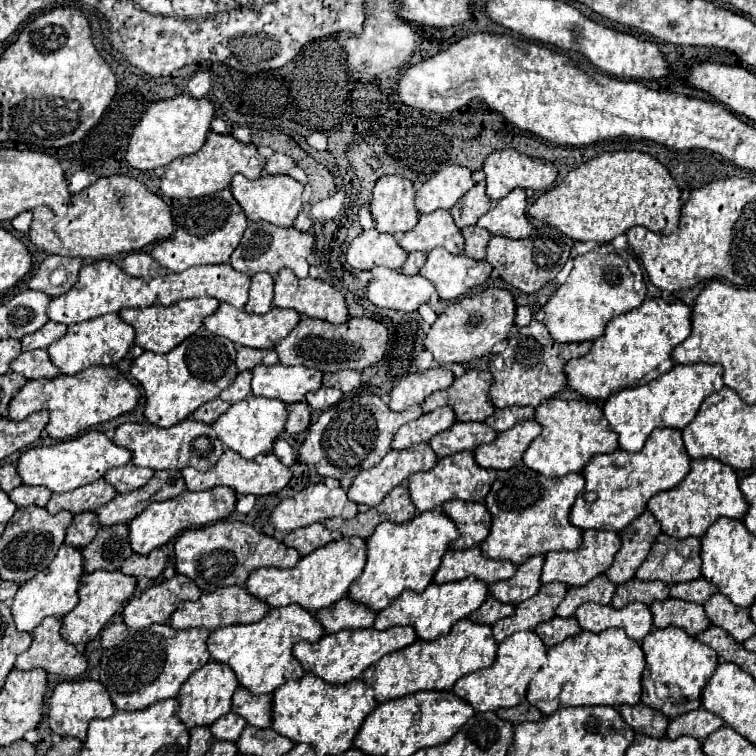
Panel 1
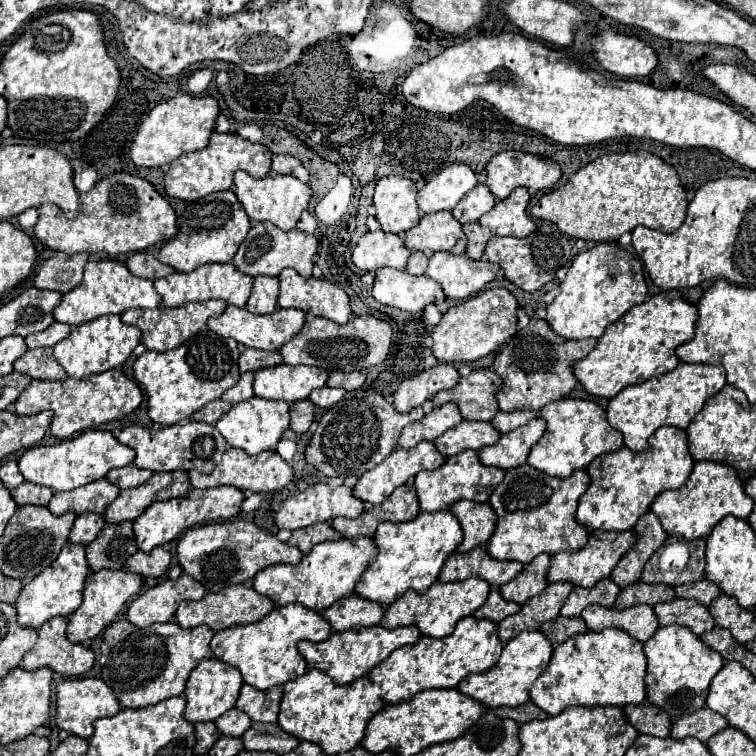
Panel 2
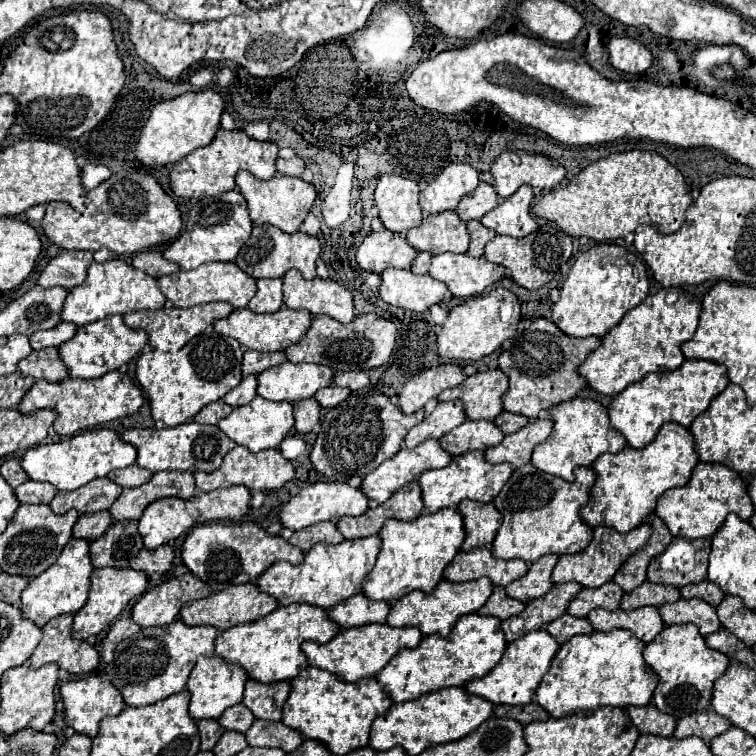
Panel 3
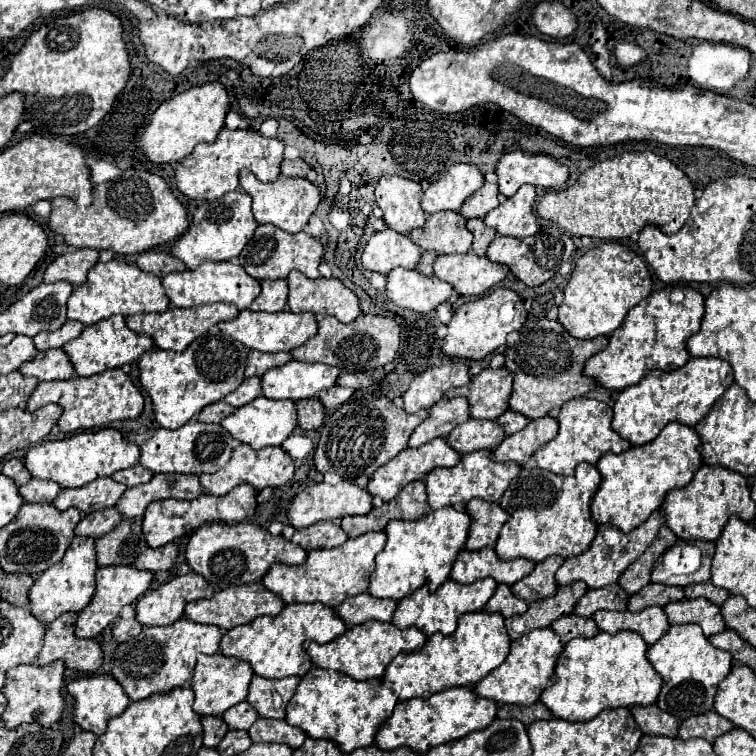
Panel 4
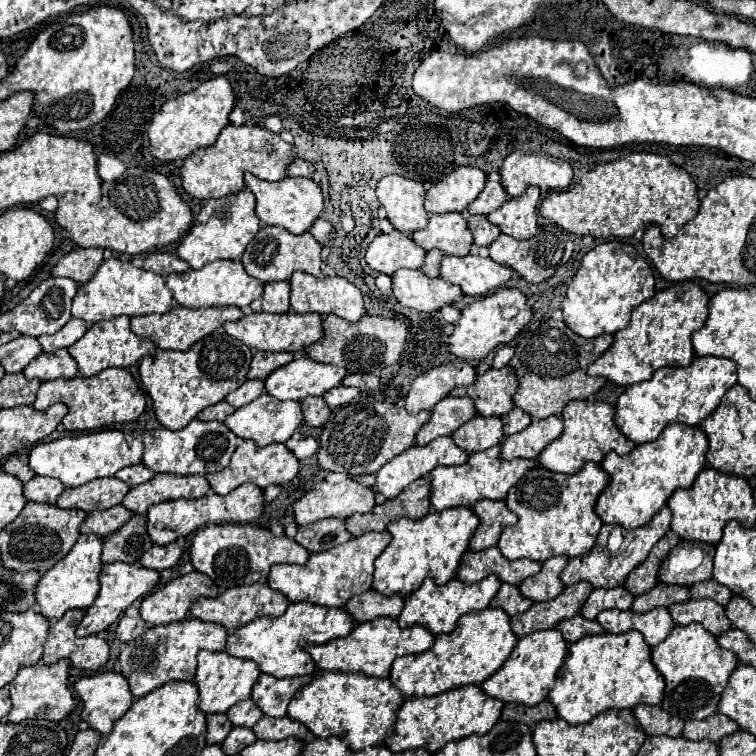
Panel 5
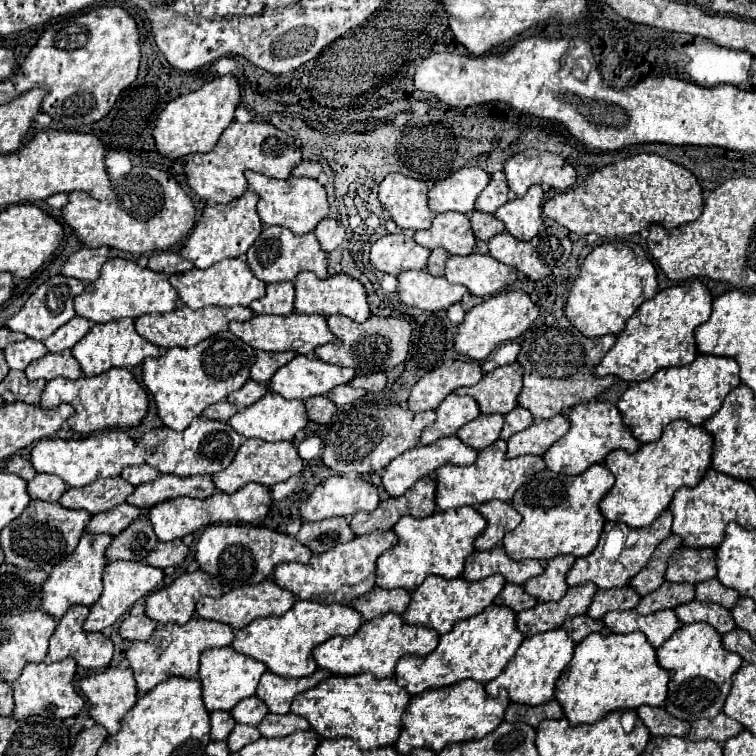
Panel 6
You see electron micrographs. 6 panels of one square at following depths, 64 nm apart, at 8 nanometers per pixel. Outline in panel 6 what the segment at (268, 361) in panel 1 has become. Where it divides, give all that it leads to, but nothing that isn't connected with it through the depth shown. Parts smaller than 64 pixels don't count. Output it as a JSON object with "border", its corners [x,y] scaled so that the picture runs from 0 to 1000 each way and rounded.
{"border":[[[341,466],[341,476],[333,484],[331,500],[336,505],[354,508],[357,500],[365,495],[365,489],[376,481],[381,481],[392,468],[389,466]]]}

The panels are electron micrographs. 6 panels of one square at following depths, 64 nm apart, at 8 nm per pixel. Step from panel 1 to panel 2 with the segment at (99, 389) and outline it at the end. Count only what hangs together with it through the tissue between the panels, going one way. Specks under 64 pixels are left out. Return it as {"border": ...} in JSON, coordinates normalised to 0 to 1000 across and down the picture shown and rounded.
{"border":[[[143,489],[114,503],[101,500],[82,500],[74,505],[66,503],[42,503],[40,511],[29,519],[26,529],[21,532],[21,545],[29,548],[50,548],[53,542],[69,542],[69,574],[74,579],[93,579],[103,571],[124,566],[130,561],[156,556],[172,545],[177,545],[188,532],[188,516],[180,505],[175,505],[161,489]]]}

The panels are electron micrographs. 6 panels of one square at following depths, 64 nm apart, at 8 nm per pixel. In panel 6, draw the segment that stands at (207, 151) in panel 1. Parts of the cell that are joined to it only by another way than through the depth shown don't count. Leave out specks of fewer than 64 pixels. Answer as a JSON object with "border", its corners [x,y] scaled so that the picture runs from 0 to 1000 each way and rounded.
{"border":[[[307,161],[296,177],[291,180],[288,193],[280,201],[272,204],[251,204],[249,214],[246,214],[246,235],[251,249],[270,265],[280,265],[280,267],[304,267],[315,259],[320,259],[325,254],[325,235],[323,228],[325,225],[336,225],[341,230],[349,233],[360,233],[360,235],[381,235],[386,222],[394,220],[399,214],[399,198],[397,193],[389,190],[386,180],[370,169],[365,169],[357,161],[328,161],[328,164],[317,164],[317,161]]]}

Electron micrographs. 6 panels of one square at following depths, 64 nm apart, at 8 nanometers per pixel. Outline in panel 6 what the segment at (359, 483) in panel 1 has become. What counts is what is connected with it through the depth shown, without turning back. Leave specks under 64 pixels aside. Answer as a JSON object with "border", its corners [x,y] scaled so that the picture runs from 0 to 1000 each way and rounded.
{"border":[[[593,577],[593,579],[582,579],[579,585],[569,587],[569,590],[550,590],[529,603],[524,603],[505,624],[505,643],[511,646],[511,651],[516,651],[516,656],[532,656],[540,646],[545,646],[545,640],[550,640],[550,635],[569,630],[571,624],[577,624],[582,616],[587,614],[603,614],[603,616],[622,616],[630,611],[632,595],[627,595],[624,590],[614,587],[606,577]]]}

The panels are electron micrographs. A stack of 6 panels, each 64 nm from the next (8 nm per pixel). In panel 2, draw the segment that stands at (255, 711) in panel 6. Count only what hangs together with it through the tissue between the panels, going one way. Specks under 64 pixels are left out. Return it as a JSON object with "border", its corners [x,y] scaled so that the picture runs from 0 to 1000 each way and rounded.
{"border":[[[304,937],[296,947],[291,947],[291,952],[286,952],[286,960],[296,974],[320,974],[331,958],[333,952],[328,952],[328,947],[323,947],[315,937]]]}

